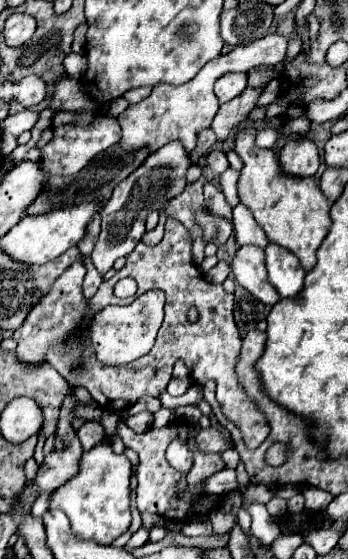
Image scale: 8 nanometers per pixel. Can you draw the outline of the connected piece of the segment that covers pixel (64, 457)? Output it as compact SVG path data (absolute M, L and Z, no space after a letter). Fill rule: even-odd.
M68 396L64 406L62 406L62 414L60 414L60 424L58 424L58 434L66 434L66 440L70 442L68 446L64 446L64 450L52 450L44 464L38 468L36 480L32 484L26 484L24 494L20 496L20 502L16 508L28 510L32 508L36 494L38 492L54 492L56 488L60 488L62 484L66 484L72 476L78 474L78 462L82 456L82 446L76 438L76 432L70 428L70 422L74 420L72 416L72 404L74 398Z

